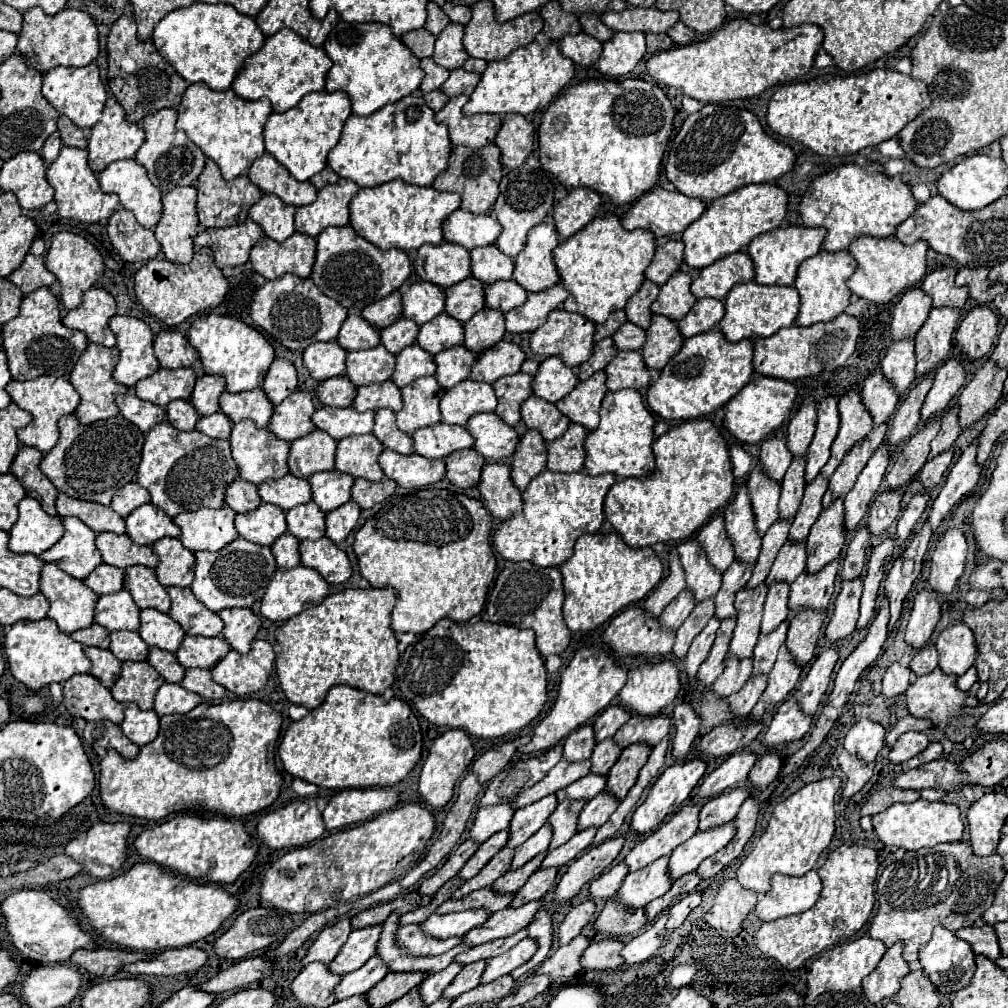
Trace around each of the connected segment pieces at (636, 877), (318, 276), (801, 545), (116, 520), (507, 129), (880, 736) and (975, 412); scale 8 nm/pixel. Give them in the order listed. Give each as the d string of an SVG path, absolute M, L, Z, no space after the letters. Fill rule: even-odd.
M661 856L661 860L655 860L637 872L629 872L619 892L615 894L615 900L621 900L621 904L627 908L643 908L651 900L663 896L673 886L667 864L669 856Z
M329 226L317 236L317 260L311 280L321 292L337 300L349 314L361 312L367 304L395 292L411 274L411 260L403 250L379 250L371 242L355 234L351 226Z
M787 540L783 544L783 548L779 550L779 554L773 562L773 568L771 568L765 582L771 584L771 582L777 582L777 580L783 580L783 582L791 584L805 570L805 560L807 560L805 546L807 546L805 540L803 542Z
M57 494L57 514L59 516L75 516L83 520L93 532L113 532L113 534L125 534L125 522L121 516L117 516L109 506L101 506L95 502L83 502L69 498L65 494Z
M507 114L493 144L501 150L501 166L515 170L533 152L533 124L521 114Z
M859 720L845 736L843 748L859 760L873 762L885 744L885 728L873 720Z
M987 360L973 376L973 380L963 388L959 396L959 422L961 426L971 426L981 420L987 412L995 408L1003 394L1003 382L1007 370L999 368L993 360Z

